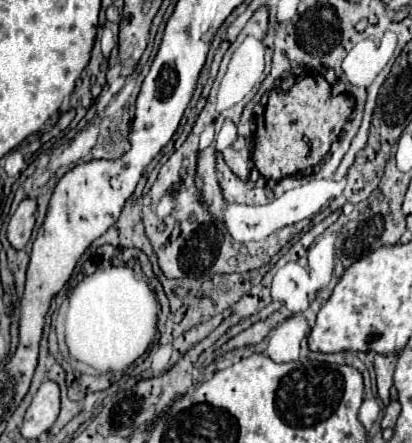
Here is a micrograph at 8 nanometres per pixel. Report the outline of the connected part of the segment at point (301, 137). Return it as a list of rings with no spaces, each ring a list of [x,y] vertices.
[[[323,75],[317,79],[287,77],[269,93],[265,107],[265,119],[255,131],[253,163],[265,179],[283,179],[295,175],[307,167],[315,167],[331,149],[333,141],[339,137],[343,125],[353,113],[355,99],[349,95],[333,95],[331,83]]]

